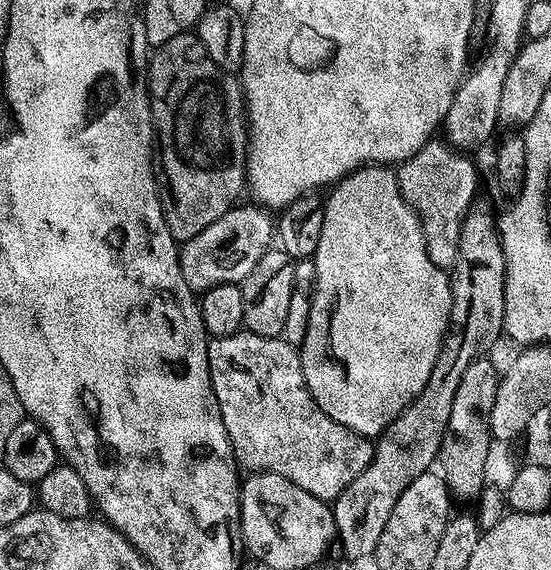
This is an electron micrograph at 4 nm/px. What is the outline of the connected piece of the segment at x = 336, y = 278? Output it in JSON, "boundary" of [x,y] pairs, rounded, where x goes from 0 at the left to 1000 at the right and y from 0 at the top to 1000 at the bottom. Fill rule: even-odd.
{"boundary":[[[657,291],[646,302],[637,302],[613,316],[599,344],[588,346],[586,411],[579,411],[579,432],[574,446],[564,453],[572,467],[572,495],[568,496],[568,528],[554,596],[543,612],[550,663],[557,670],[563,691],[584,719],[608,740],[630,747],[657,768],[682,768],[699,756],[708,742],[728,723],[730,716],[750,696],[764,688],[775,663],[789,639],[789,628],[800,612],[800,600],[815,565],[819,540],[817,479],[806,470],[789,467],[775,446],[775,432],[768,418],[764,388],[750,365],[730,347],[721,332],[721,307],[706,291]]]}

